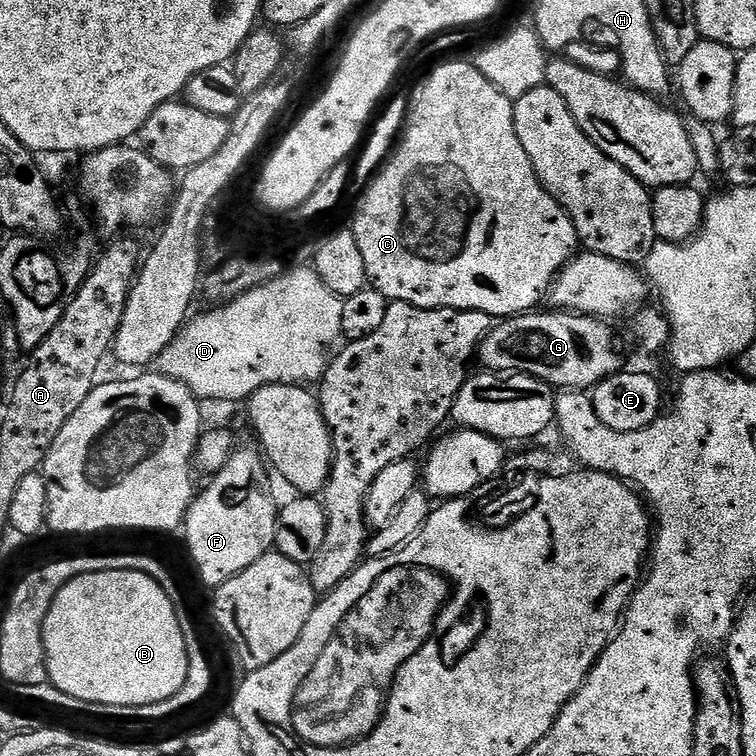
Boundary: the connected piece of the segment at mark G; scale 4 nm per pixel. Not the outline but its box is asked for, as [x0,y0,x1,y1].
[478,310,621,390]

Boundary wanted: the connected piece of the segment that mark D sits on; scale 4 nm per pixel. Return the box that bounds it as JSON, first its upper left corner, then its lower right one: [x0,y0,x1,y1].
[159,264,344,402]

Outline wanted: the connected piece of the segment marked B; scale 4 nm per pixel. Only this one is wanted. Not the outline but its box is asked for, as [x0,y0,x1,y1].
[44,568,188,706]

